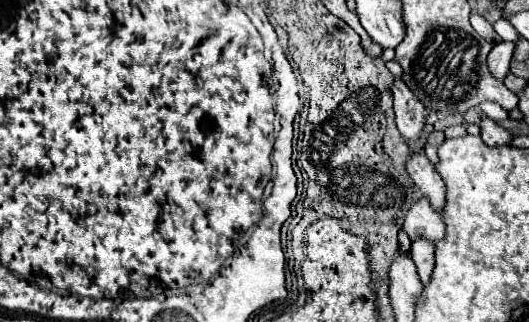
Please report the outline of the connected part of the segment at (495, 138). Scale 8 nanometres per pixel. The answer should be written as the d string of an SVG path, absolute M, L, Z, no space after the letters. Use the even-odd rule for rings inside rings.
M482 115L482 141L486 145L492 145L492 147L498 147L498 145L510 145L512 141L512 133L508 133L504 127L496 125L492 119L488 119L486 115Z

